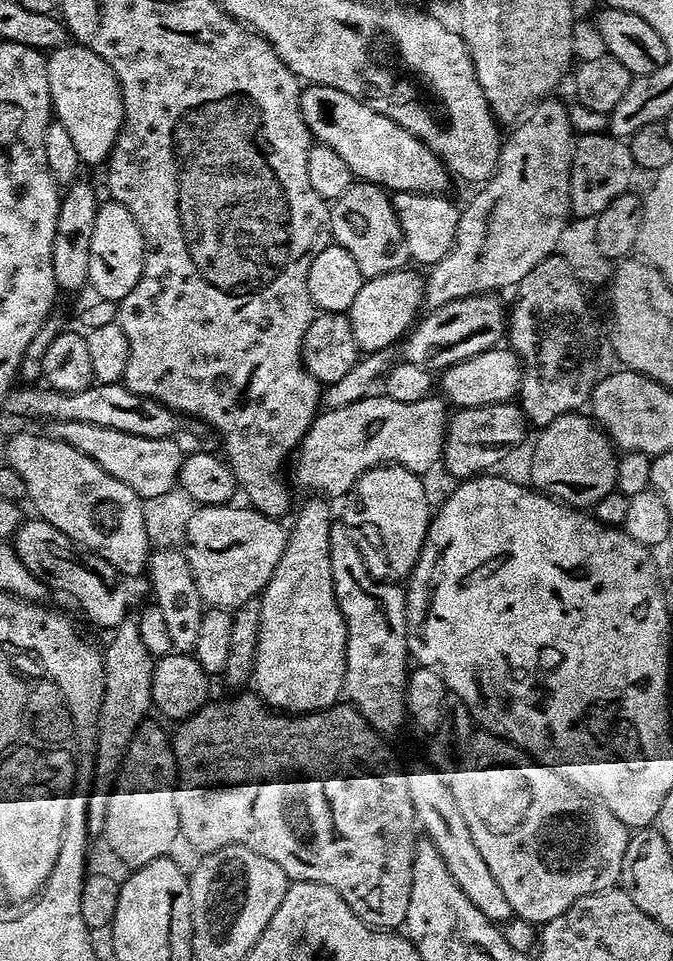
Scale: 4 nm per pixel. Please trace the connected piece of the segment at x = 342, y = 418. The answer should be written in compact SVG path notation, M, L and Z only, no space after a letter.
M369 394L358 402L350 402L350 406L321 411L312 421L295 453L296 484L302 491L308 492L304 494L333 498L332 496L347 497L358 477L382 464L398 464L416 475L425 475L424 472L435 465L437 467L443 459L444 433L448 431L449 415L445 401L436 394L430 394L418 402L394 402L394 398L383 394Z

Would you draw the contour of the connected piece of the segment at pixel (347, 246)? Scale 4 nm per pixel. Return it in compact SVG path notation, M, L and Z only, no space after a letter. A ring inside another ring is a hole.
M352 183L350 190L346 190L346 194L342 194L342 198L331 201L328 223L332 225L331 239L342 245L346 254L350 254L350 258L354 258L354 262L358 262L358 270L366 278L390 274L409 263L408 247L404 241L402 226L394 214L392 199L379 184Z

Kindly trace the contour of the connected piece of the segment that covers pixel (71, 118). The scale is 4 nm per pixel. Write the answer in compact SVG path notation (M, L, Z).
M69 42L47 53L48 85L55 119L66 126L78 158L85 165L103 165L112 152L124 121L124 103L114 70L94 50Z

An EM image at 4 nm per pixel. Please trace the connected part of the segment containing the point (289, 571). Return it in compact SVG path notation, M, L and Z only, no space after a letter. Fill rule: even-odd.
M308 498L300 509L297 507L296 521L293 522L292 528L288 532L288 545L282 554L282 558L278 562L278 566L274 570L271 581L264 588L260 605L262 606L262 618L260 619L261 629L277 628L280 633L277 634L276 640L284 647L284 668L276 668L276 664L272 660L267 660L264 654L257 655L254 662L254 670L252 671L252 680L256 684L255 691L258 693L261 700L264 701L267 707L273 710L279 710L284 714L307 714L310 712L322 712L325 708L331 708L333 704L341 699L344 692L344 651L346 650L346 626L344 625L344 616L340 613L340 607L336 601L334 594L334 582L332 581L332 571L330 570L330 530L333 526L332 508L327 499L324 498Z

